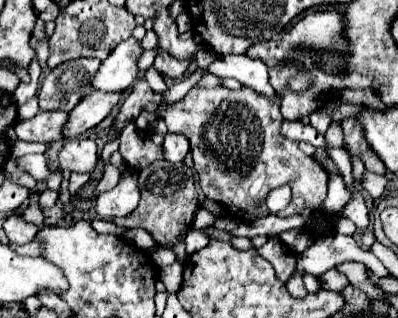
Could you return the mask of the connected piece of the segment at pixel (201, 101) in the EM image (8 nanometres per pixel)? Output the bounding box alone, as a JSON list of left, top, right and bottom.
[161,86,327,222]

